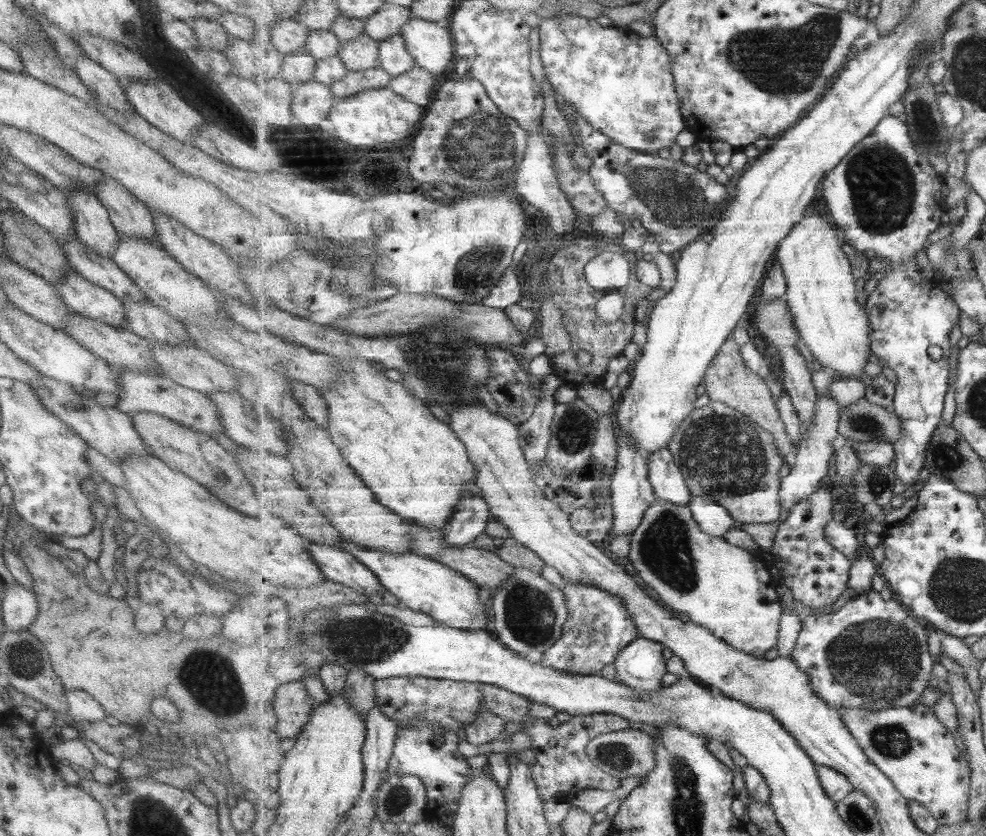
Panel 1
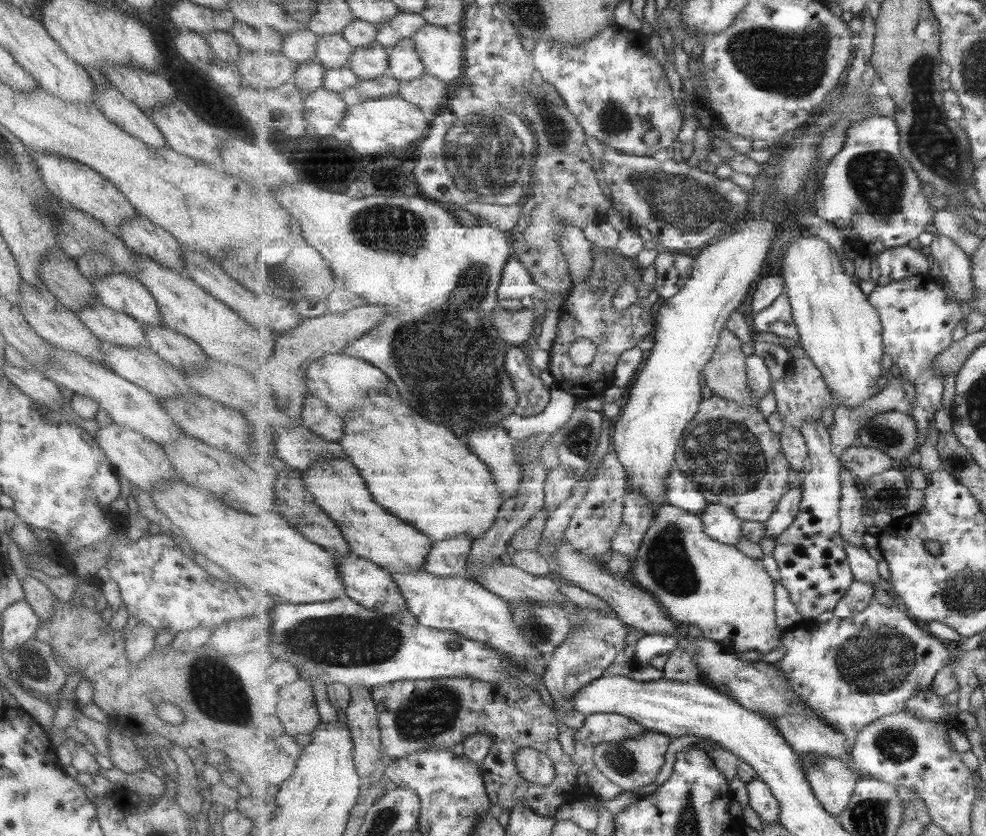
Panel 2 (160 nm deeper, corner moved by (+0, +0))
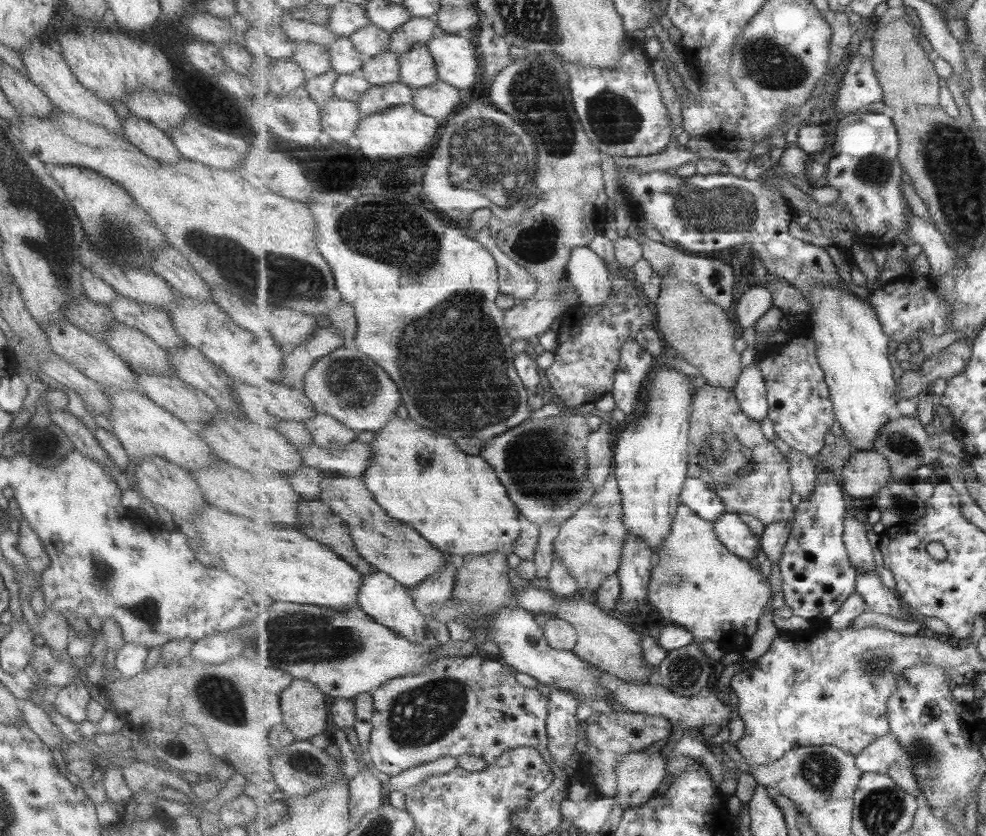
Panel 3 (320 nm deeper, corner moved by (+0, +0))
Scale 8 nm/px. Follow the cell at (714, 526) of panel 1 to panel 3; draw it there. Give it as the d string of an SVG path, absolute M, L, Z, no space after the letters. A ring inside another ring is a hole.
M725 512L715 524L717 538L731 553L741 559L751 561L755 559L759 549L762 549L760 538L751 532L749 526L737 514Z

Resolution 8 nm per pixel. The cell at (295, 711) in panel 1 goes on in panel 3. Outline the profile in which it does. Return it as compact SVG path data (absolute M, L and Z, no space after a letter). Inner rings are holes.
M294 679L289 688L280 694L284 724L296 736L297 741L311 740L317 734L323 734L327 730L329 712L325 693L312 682L303 679Z

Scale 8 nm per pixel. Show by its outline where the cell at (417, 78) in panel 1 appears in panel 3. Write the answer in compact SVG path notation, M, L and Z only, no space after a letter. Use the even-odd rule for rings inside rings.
M438 80L433 86L414 89L412 104L419 112L435 117L443 123L457 112L462 93L460 88Z

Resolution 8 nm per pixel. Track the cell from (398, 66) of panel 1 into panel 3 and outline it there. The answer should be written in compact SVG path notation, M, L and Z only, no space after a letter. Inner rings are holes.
M415 45L411 52L399 56L400 82L414 89L433 86L440 80L429 46Z

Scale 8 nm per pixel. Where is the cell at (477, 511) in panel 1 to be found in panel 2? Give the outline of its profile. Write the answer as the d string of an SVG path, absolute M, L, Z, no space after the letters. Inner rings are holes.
M467 535L435 543L424 569L435 576L466 576L472 548Z

